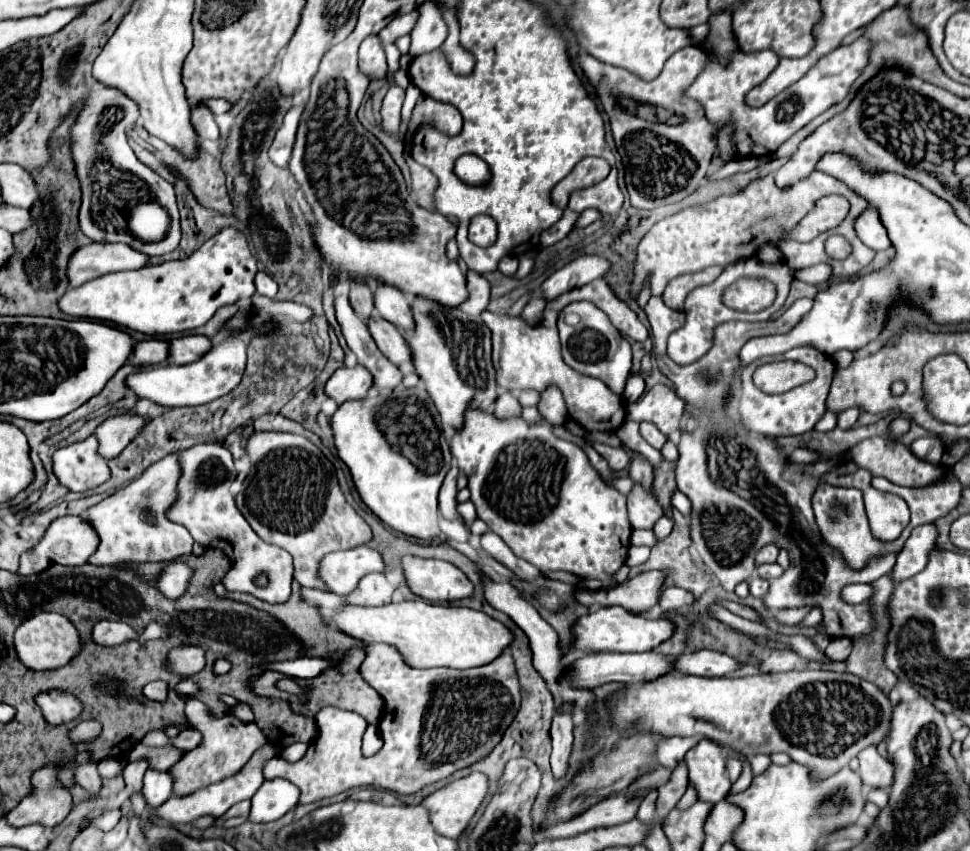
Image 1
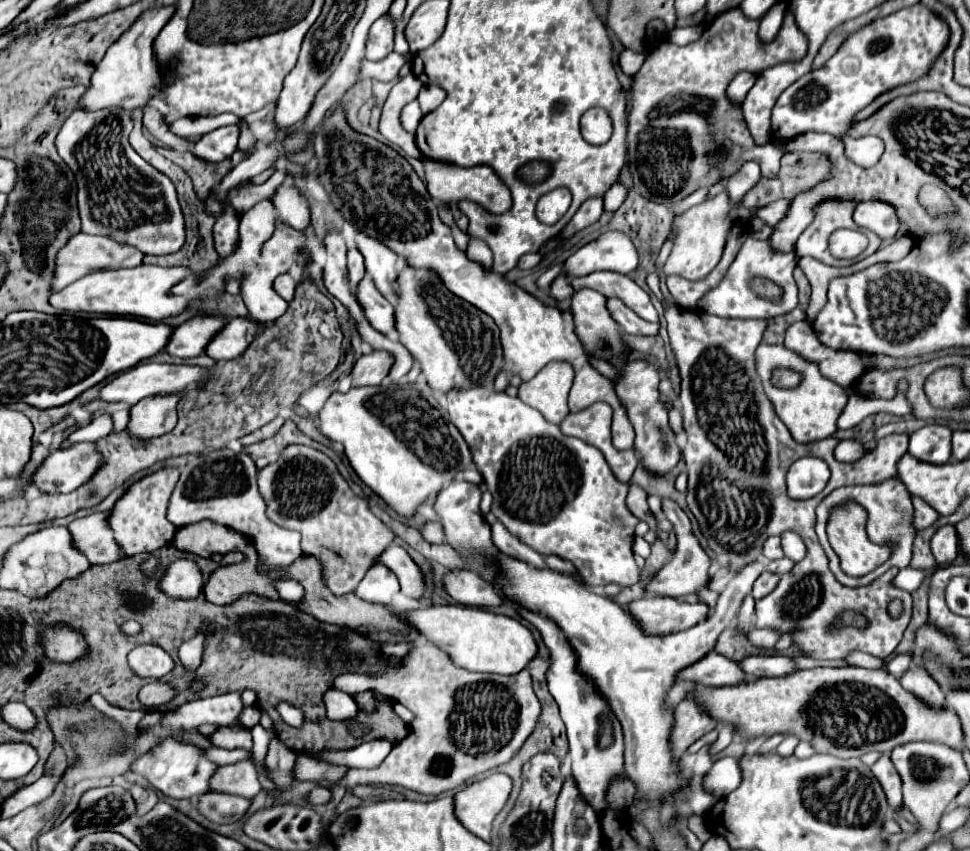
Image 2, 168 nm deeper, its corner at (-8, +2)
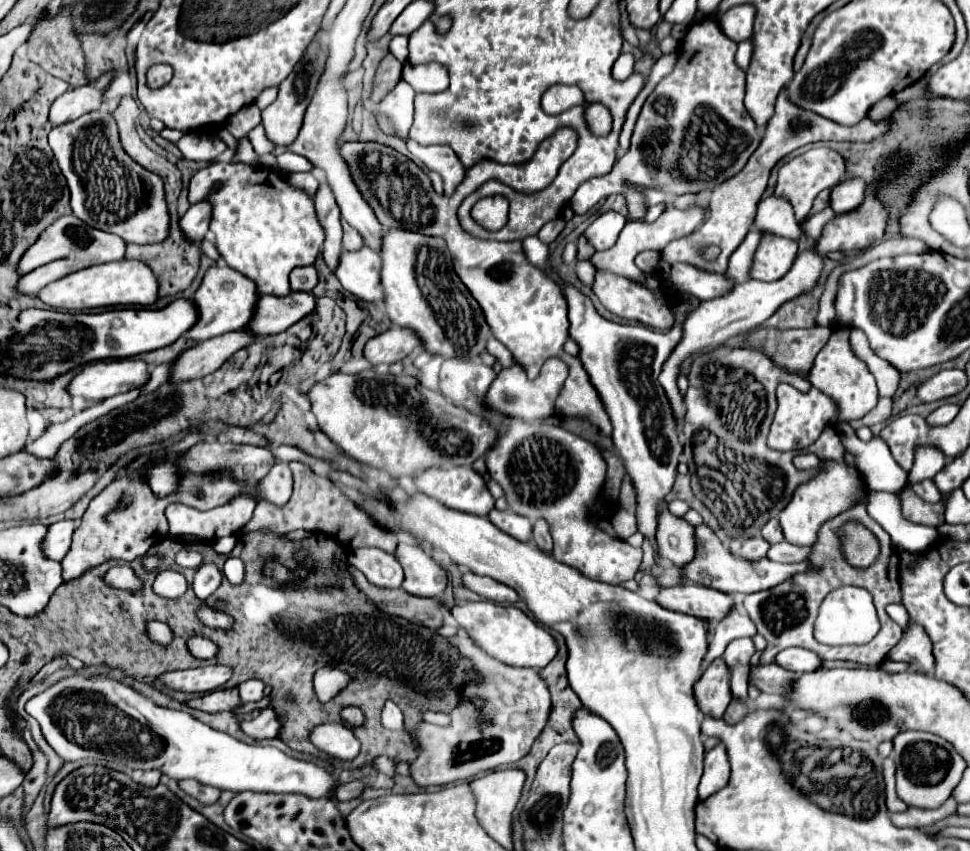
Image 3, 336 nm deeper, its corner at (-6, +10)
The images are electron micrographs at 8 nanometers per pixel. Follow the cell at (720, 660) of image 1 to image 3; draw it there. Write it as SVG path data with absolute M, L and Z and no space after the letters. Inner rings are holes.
M791 647L787 651L781 651L779 653L779 659L775 659L777 665L781 667L787 667L789 671L795 671L795 673L807 673L807 671L815 671L821 667L823 659L815 653L815 651L809 651L809 649L797 649L797 647Z

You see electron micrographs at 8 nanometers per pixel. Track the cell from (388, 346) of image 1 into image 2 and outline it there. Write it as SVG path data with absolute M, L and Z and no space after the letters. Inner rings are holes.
M365 277L357 287L357 299L365 311L365 317L369 323L383 335L391 333L395 329L395 309L393 305L379 295L373 281Z

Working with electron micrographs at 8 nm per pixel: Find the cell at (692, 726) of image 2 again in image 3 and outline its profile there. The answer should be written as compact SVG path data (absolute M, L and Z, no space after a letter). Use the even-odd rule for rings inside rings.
M715 659L695 685L695 697L699 703L699 709L709 715L723 717L727 705L731 703L733 695L729 689L731 673L723 659Z

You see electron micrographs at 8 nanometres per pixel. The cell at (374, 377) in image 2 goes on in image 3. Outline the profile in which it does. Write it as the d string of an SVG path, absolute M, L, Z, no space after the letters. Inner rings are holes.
M391 327L365 345L365 359L371 365L391 365L405 359L419 347L423 349L423 341L415 331L407 327Z

